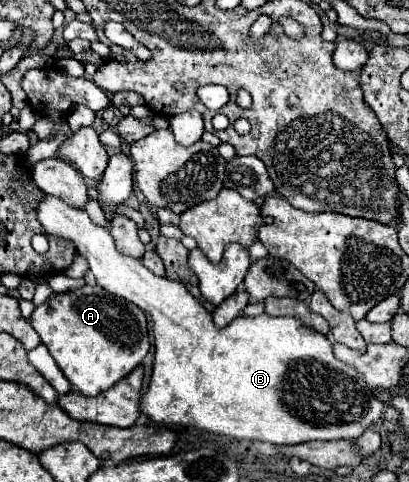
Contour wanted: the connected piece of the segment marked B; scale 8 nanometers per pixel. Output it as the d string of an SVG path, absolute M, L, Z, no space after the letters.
M42 195L40 201L36 201L36 217L40 221L40 225L44 227L44 231L48 235L54 235L54 237L60 237L60 239L68 239L74 243L78 255L82 255L88 265L90 265L90 271L94 273L96 281L100 287L104 287L106 291L122 297L122 299L128 299L128 301L134 301L134 305L138 305L140 309L144 309L146 313L150 313L150 317L154 319L154 347L156 347L156 355L154 355L154 367L152 367L152 377L150 377L150 383L148 383L148 389L146 393L140 397L140 411L150 417L154 423L164 423L164 425L182 425L182 427L194 427L194 429L200 429L200 431L210 431L210 433L216 433L216 435L226 435L226 437L234 437L234 439L244 439L244 441L268 441L268 443L274 443L274 445L298 445L298 443L306 443L306 441L316 441L316 439L322 439L322 441L330 441L330 439L358 439L364 429L368 429L376 419L382 419L382 411L386 409L386 405L382 401L378 401L372 391L366 387L366 383L362 381L360 373L338 361L332 353L332 345L330 341L320 335L318 331L312 331L310 327L304 327L298 319L294 317L270 317L270 315L258 315L258 317L244 317L240 315L238 319L234 319L234 323L230 323L228 327L220 329L214 325L212 321L212 315L188 293L188 289L182 285L182 283L176 283L176 281L170 281L166 277L156 277L154 273L150 273L140 259L130 259L126 255L122 255L118 249L116 249L116 243L112 239L112 235L108 233L106 227L100 227L96 225L86 209L78 209L78 207L70 207L66 201L54 197L54 195Z

